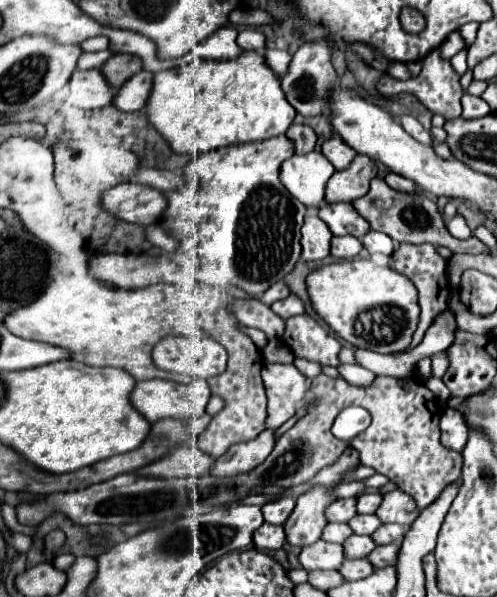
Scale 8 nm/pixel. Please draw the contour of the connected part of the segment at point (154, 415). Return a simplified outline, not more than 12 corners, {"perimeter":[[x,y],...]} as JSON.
{"perimeter":[[204,379],[136,381],[130,403],[150,423],[200,417]]}

